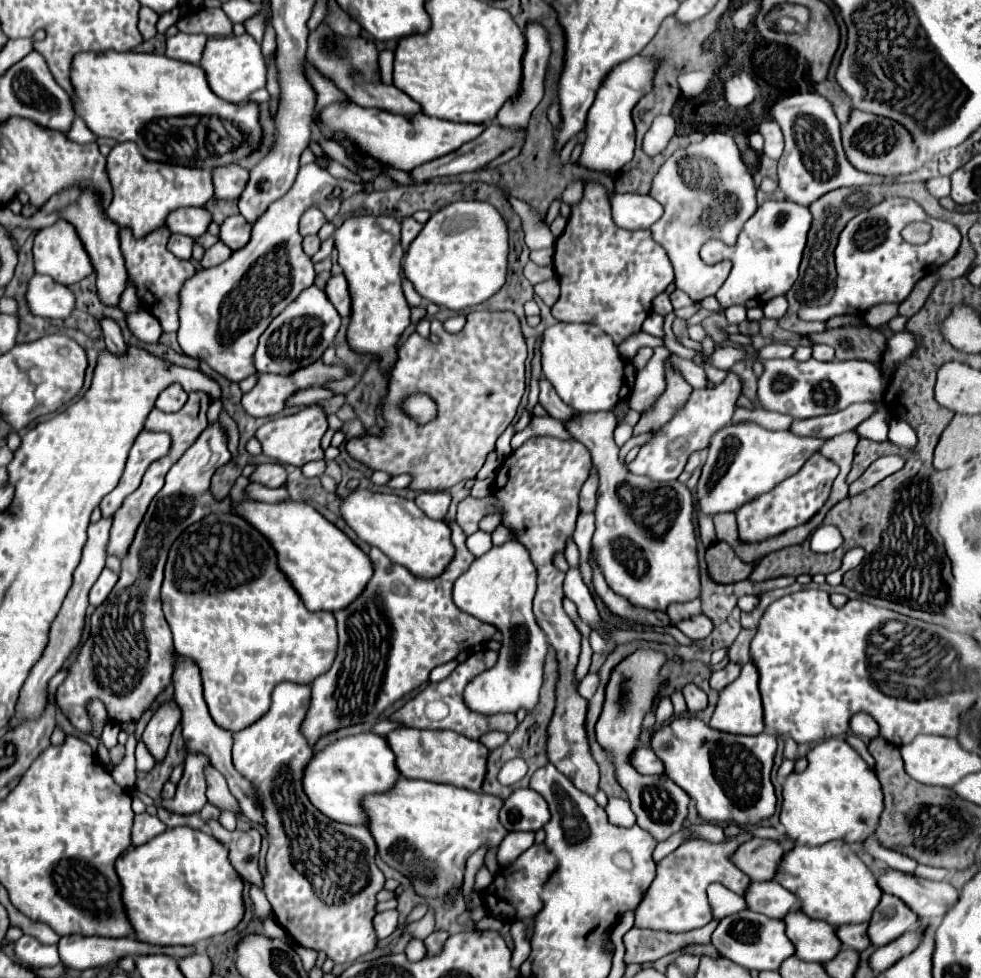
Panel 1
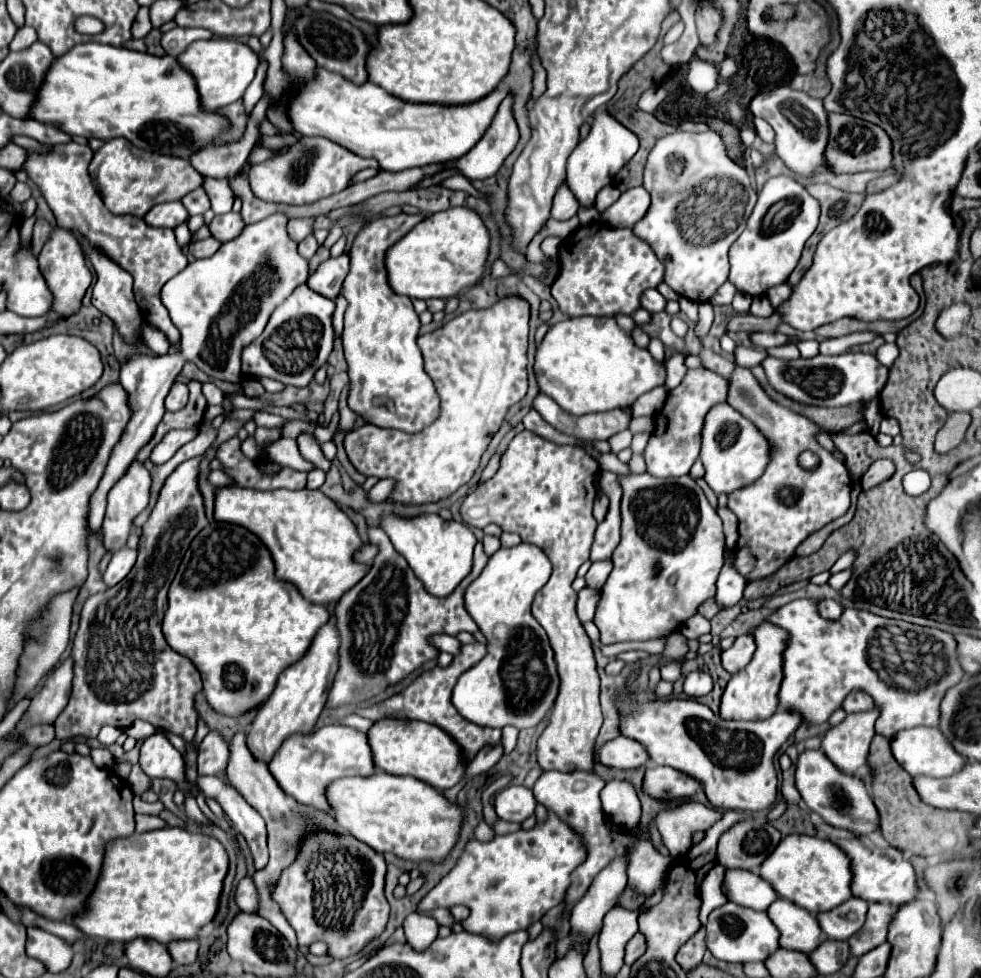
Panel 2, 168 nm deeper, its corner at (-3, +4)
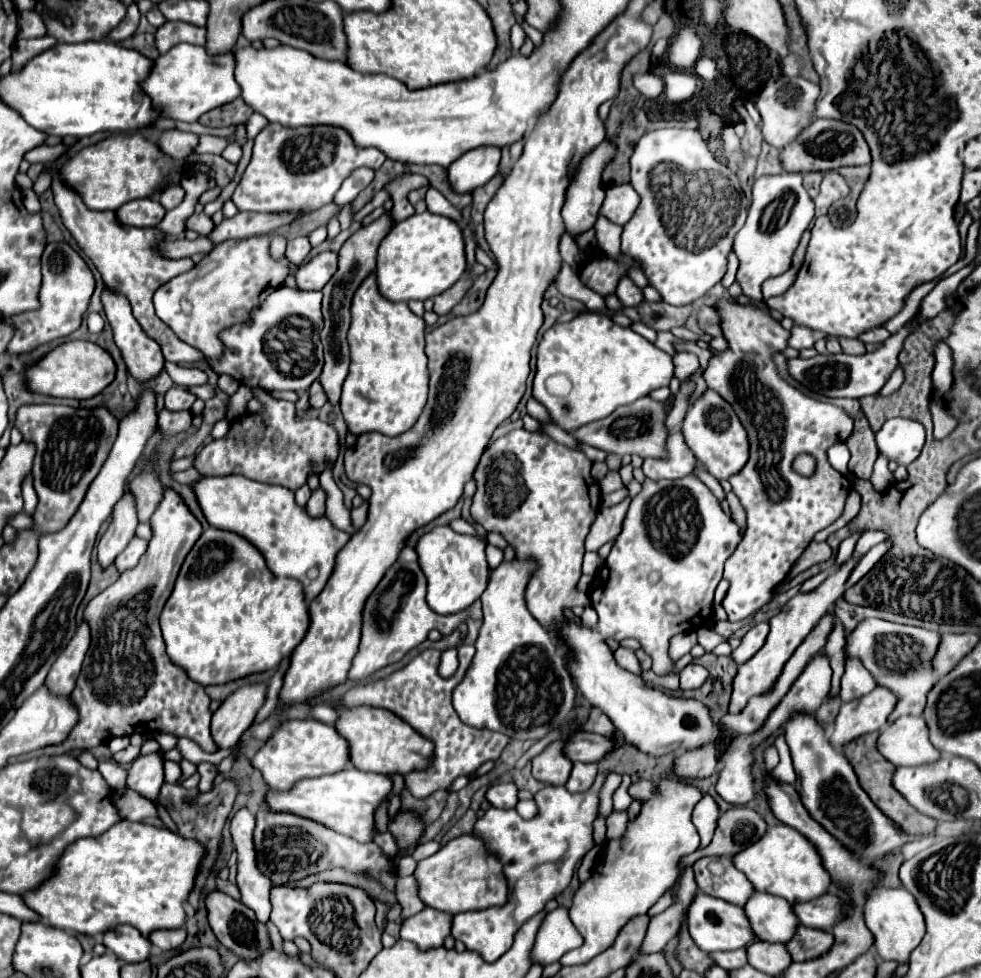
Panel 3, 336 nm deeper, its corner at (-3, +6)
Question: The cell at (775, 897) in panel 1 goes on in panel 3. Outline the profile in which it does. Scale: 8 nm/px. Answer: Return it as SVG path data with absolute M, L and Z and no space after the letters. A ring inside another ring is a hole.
M728 856L700 858L694 864L694 874L696 874L698 888L704 894L722 898L726 902L744 906L746 900L754 894L754 886L750 884L750 880L746 880L746 876L742 872L738 872L738 868L734 868L734 862ZM712 860L718 860L722 864L722 868L724 868L722 874L712 872Z

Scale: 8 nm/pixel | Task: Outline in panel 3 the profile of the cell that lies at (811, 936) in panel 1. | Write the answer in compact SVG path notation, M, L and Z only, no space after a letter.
M754 892L744 910L750 918L754 934L766 942L786 944L798 928L798 918L794 916L792 906L778 896Z

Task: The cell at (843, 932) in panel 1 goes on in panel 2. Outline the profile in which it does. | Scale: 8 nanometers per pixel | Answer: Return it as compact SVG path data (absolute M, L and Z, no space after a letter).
M850 898L844 902L844 906L836 906L828 912L816 914L816 920L826 938L846 940L850 938L850 934L856 934L862 928L866 910L868 904L862 898Z

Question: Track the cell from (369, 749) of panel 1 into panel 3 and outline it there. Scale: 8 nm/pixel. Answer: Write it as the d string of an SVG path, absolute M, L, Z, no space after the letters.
M288 720L278 726L272 738L256 752L252 766L264 776L272 790L290 790L298 780L316 778L322 774L336 774L350 766L350 744L334 728L318 720Z

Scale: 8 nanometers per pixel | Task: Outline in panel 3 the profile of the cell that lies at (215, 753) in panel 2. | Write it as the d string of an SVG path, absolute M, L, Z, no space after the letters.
M264 684L242 686L232 696L224 700L224 704L212 716L212 738L220 750L232 748L240 736L252 724L258 708L262 706L266 696Z

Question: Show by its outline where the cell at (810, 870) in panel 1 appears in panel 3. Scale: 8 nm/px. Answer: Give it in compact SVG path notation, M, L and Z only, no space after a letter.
M784 824L768 828L764 838L742 850L738 856L732 858L732 862L738 870L746 874L746 878L754 884L756 890L780 896L790 904L824 896L832 886L830 874L826 872L818 850L810 844L810 840L806 840L806 836Z

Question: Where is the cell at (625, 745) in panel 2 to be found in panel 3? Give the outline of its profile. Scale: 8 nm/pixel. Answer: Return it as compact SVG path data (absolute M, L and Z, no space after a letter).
M582 730L568 740L566 754L572 762L600 762L610 752L614 752L614 748L616 748L614 738L606 738L606 736L590 734Z

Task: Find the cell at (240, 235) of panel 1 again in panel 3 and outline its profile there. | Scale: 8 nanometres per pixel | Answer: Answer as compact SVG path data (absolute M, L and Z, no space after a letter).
M192 214L186 222L186 228L196 230L200 236L208 236L214 230L214 222L206 214Z

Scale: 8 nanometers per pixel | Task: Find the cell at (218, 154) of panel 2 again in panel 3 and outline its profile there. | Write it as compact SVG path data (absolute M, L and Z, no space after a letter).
M168 130L168 132L164 132L160 136L158 146L168 156L174 156L176 160L184 162L184 158L188 158L190 154L194 154L194 150L198 146L198 134L180 132L180 130Z

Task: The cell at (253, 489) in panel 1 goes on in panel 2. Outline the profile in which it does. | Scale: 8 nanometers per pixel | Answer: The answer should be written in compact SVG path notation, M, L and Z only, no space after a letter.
M213 470L209 475L209 481L217 488L234 484L234 481L223 470Z

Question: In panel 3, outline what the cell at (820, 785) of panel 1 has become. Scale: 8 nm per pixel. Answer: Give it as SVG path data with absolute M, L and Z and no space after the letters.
M880 686L854 702L842 704L834 720L834 732L830 736L830 744L842 752L842 748L850 740L856 740L858 736L884 728L886 718L890 716L894 706L896 696L888 688Z

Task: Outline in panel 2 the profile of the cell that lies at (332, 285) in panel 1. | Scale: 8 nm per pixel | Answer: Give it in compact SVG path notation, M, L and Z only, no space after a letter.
M342 252L338 258L328 258L322 262L314 274L308 276L306 286L310 286L314 292L326 296L326 298L336 298L338 292L342 290L342 282L348 274L348 264L350 256L348 252Z

